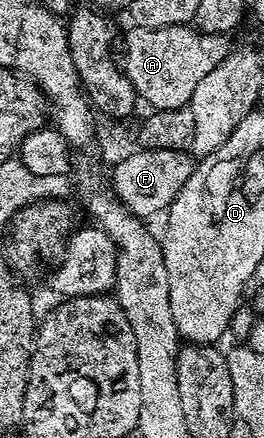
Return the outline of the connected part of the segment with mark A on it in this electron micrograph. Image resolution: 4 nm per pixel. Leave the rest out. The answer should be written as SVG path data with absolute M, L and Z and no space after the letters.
M134 25L126 33L126 38L120 41L120 64L126 78L138 92L143 102L147 101L151 110L185 109L192 99L192 91L196 91L196 83L216 67L226 57L228 52L227 38L220 33L199 33L190 25L177 25L176 27L160 27L149 29Z

